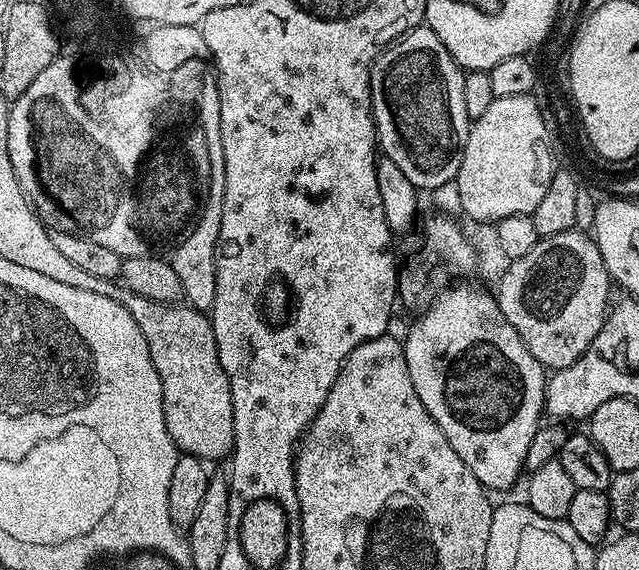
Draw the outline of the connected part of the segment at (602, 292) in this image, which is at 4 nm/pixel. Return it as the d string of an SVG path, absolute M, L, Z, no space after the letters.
M571 230L541 237L536 246L532 246L532 251L524 254L524 258L509 261L496 287L496 299L504 318L516 326L516 334L520 334L524 346L532 350L532 358L536 358L536 362L540 362L547 370L557 370L572 366L572 362L581 358L584 350L588 350L592 338L600 334L611 303L612 281L598 245L585 231Z

